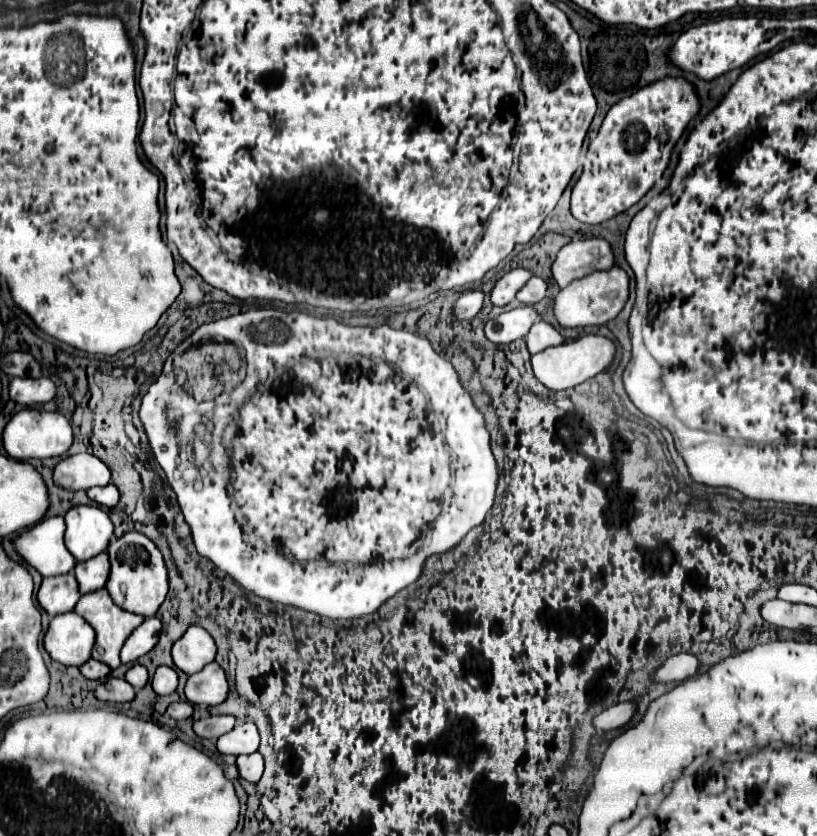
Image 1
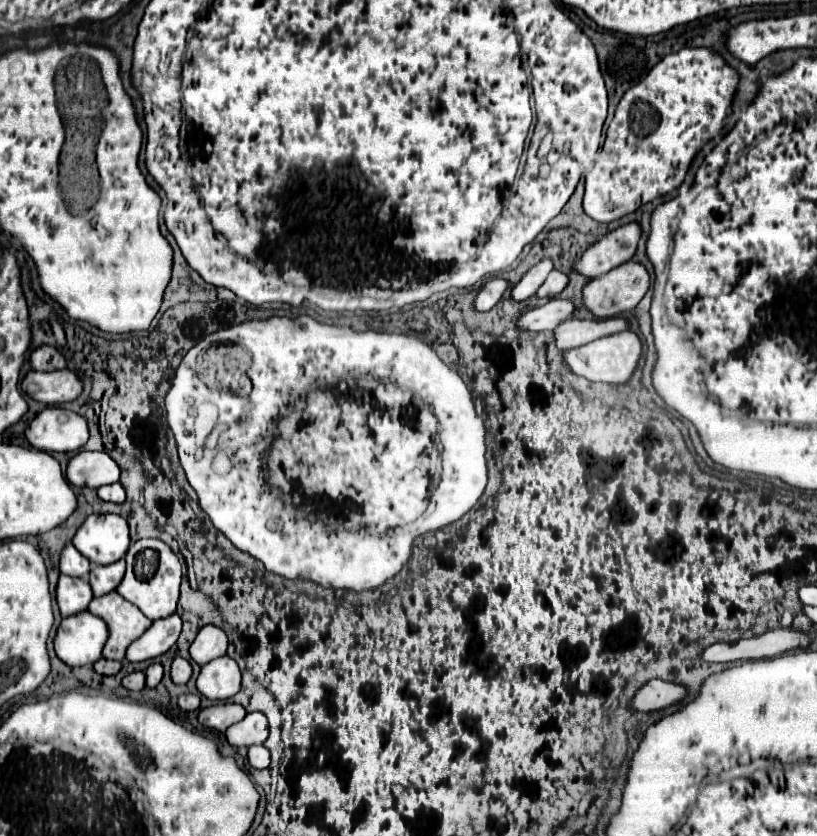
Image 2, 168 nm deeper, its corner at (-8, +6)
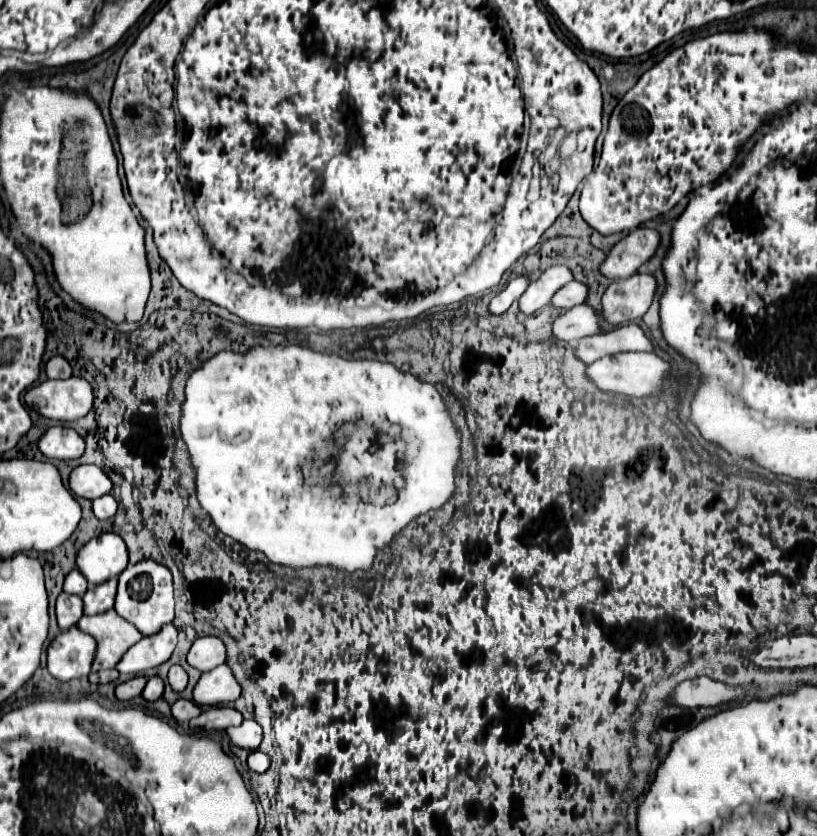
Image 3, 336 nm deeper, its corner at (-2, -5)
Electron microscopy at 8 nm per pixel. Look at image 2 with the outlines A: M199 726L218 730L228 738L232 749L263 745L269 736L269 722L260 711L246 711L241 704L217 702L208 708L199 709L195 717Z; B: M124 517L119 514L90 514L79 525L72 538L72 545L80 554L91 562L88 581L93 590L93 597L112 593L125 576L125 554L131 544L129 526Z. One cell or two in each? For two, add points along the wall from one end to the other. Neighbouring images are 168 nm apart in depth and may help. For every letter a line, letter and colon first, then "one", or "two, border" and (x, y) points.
A: two, border (247, 711), (243, 718), (232, 724), (223, 735)
B: two, border (123, 558), (109, 564), (92, 564)

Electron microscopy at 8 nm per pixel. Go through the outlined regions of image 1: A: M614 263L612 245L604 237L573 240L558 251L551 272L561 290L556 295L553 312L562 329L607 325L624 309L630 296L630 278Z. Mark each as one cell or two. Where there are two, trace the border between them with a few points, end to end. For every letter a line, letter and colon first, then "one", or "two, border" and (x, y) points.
A: two, border (614, 264), (608, 270), (594, 271), (591, 274), (574, 280), (568, 286), (561, 289)

